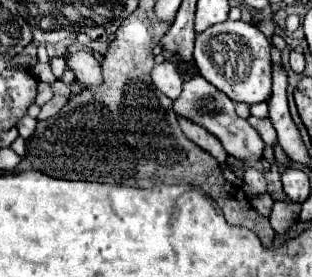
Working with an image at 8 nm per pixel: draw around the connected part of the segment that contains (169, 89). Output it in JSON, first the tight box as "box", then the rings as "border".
{"box":[151,60,181,100],"border":[[[165,60],[161,64],[155,64],[151,70],[151,80],[157,86],[157,90],[161,90],[165,96],[169,96],[171,100],[175,100],[181,94],[181,76],[177,72],[177,68]]]}

